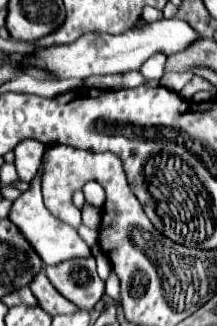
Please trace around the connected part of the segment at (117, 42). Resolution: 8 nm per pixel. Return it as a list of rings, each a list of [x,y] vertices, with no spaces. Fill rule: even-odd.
[[[158,20],[142,30],[128,30],[124,34],[112,36],[112,34],[98,34],[90,32],[80,36],[76,42],[66,44],[66,46],[52,46],[52,48],[42,48],[36,52],[36,60],[28,60],[34,66],[46,68],[54,72],[58,78],[88,78],[94,74],[116,74],[116,72],[128,72],[128,70],[140,70],[140,66],[158,50],[164,50],[166,56],[184,50],[188,44],[198,40],[198,34],[188,26],[184,20]]]

